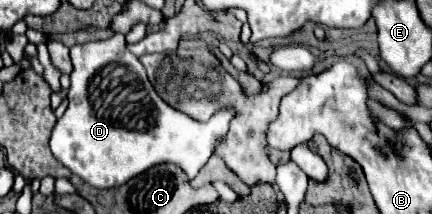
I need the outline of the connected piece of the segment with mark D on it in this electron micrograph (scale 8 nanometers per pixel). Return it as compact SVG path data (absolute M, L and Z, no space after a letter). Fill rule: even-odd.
M114 34L102 42L86 42L76 44L70 48L70 56L74 62L74 70L70 74L70 92L68 92L68 110L56 122L50 150L72 174L80 176L84 182L92 184L94 188L114 188L126 184L130 178L142 174L144 170L152 168L152 164L174 162L184 168L188 178L194 178L198 170L208 162L216 144L226 136L230 120L236 116L234 108L220 108L208 122L198 122L188 114L168 106L152 88L146 68L140 60L128 52L124 34Z

